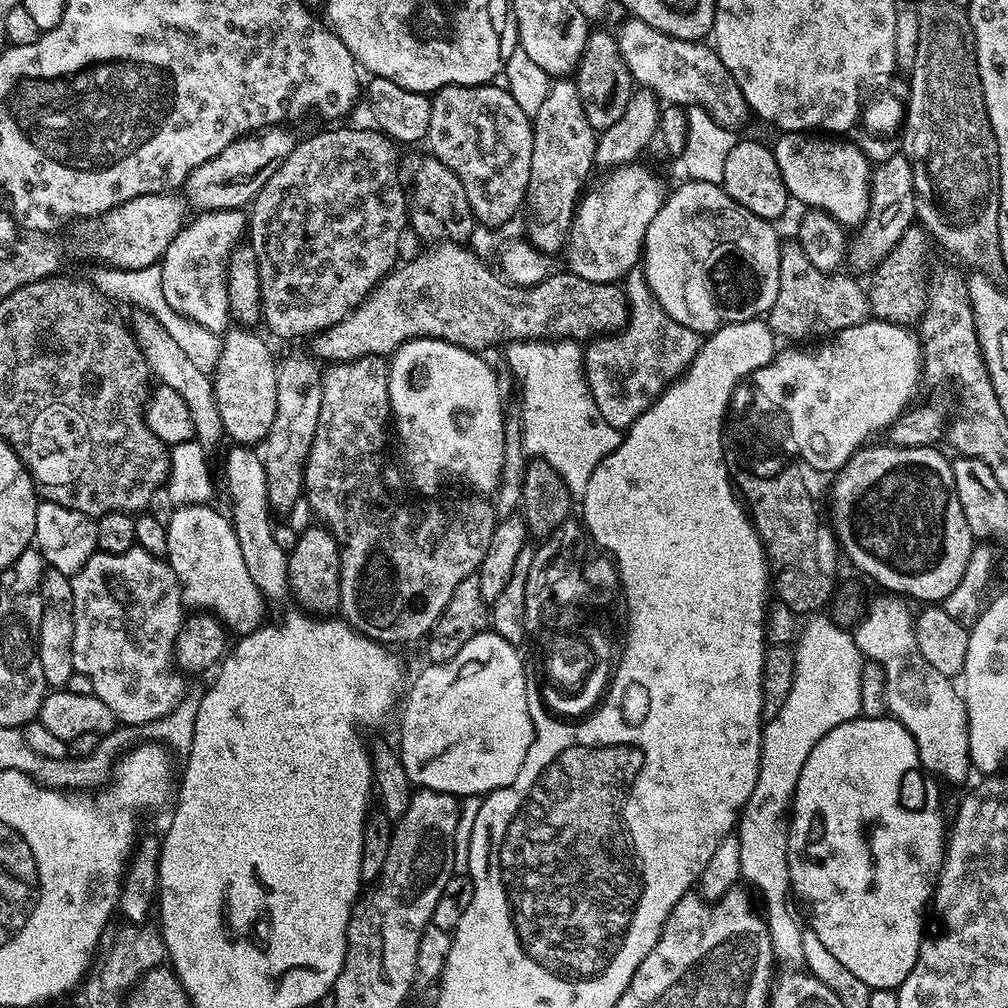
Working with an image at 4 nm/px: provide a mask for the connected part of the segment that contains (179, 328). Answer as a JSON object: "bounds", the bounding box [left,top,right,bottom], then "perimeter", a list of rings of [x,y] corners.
{"bounds":[84,263,222,373],"perimeter":[[[159,263],[142,268],[117,268],[115,265],[101,265],[92,267],[84,274],[89,284],[94,285],[109,301],[114,302],[118,299],[128,302],[132,304],[131,307],[153,315],[196,367],[207,373],[213,371],[222,348],[221,337],[215,331],[191,324],[188,318],[178,315],[166,302],[166,296],[162,291],[162,270]]]}

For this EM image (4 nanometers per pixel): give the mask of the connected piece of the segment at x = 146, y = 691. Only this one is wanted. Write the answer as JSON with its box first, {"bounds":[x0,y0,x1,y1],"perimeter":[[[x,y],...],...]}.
{"bounds":[70,546,186,726],"perimeter":[[[141,546],[122,554],[97,550],[70,579],[72,590],[76,593],[72,639],[74,666],[77,672],[90,676],[95,685],[94,695],[113,711],[115,719],[124,726],[143,726],[162,719],[183,705],[186,700],[185,677],[179,671],[168,672],[168,667],[174,664],[176,639],[186,619],[186,601],[180,580],[167,559]]]}

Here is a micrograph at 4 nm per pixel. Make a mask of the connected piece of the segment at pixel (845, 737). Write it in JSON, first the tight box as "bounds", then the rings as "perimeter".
{"bounds":[788,718,946,989],"perimeter":[[[857,718],[850,722],[842,722],[842,726],[834,726],[814,750],[810,750],[810,758],[806,758],[806,766],[802,766],[802,774],[798,774],[796,793],[792,795],[790,819],[788,821],[788,860],[789,882],[791,891],[804,899],[808,912],[812,915],[810,928],[818,934],[826,949],[838,958],[850,974],[860,978],[870,989],[899,989],[900,983],[907,978],[910,970],[914,970],[916,959],[920,956],[920,941],[925,935],[924,907],[929,907],[934,896],[934,885],[940,875],[940,865],[946,851],[942,824],[944,816],[940,813],[940,800],[928,789],[926,773],[920,766],[920,751],[914,738],[900,721],[891,718]]]}

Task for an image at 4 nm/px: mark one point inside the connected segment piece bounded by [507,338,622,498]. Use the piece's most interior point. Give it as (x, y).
(556, 424)

